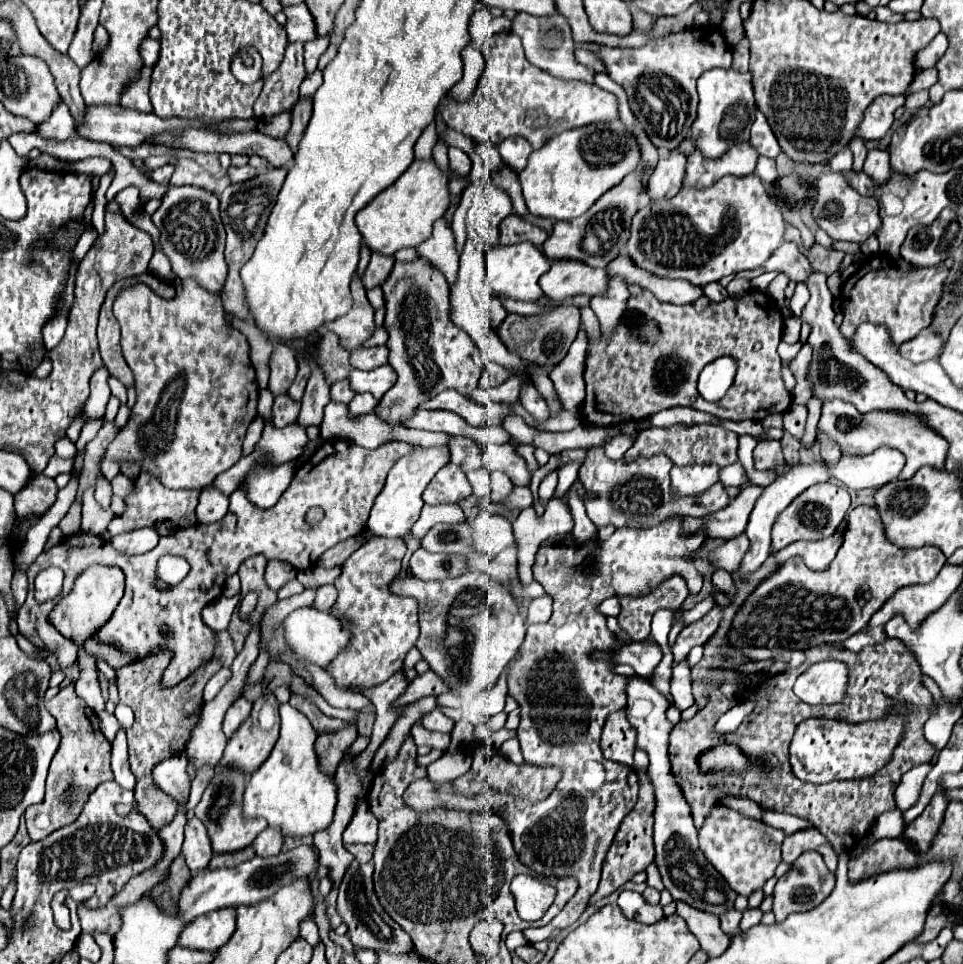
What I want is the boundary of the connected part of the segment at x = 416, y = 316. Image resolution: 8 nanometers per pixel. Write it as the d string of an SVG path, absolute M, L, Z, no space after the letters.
M424 260L408 264L396 262L390 278L382 284L382 290L386 298L384 328L390 334L386 344L390 348L388 364L396 370L398 380L378 402L376 416L398 426L412 418L420 404L446 388L456 388L464 395L476 390L486 358L472 338L448 318L450 286L444 274Z

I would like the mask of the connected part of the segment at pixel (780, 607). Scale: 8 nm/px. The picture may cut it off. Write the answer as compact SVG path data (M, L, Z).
M858 506L848 516L848 528L844 532L844 542L832 560L832 564L822 570L810 570L800 556L794 556L786 560L782 566L778 566L776 572L772 572L768 578L764 578L754 592L746 598L746 602L740 606L732 620L732 628L728 632L728 644L748 656L750 660L768 660L780 656L782 648L786 650L804 650L812 646L824 646L832 642L844 642L852 634L866 628L872 614L882 608L882 604L894 596L904 584L928 584L932 582L942 564L946 562L946 556L938 552L934 546L916 548L916 550L902 550L894 548L884 538L882 520L876 512L876 508L870 506Z

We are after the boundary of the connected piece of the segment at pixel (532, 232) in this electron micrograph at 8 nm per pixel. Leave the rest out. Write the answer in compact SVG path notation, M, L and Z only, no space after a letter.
M510 214L506 220L500 224L500 244L518 244L518 242L532 242L534 246L542 246L548 234L540 230L538 226L522 220L518 214Z

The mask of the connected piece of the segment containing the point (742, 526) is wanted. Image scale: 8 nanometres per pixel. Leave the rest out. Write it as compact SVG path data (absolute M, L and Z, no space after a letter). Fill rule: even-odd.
M744 486L740 494L726 508L706 516L706 524L704 524L706 536L728 540L730 536L742 534L746 530L748 516L762 492L764 492L762 486Z

